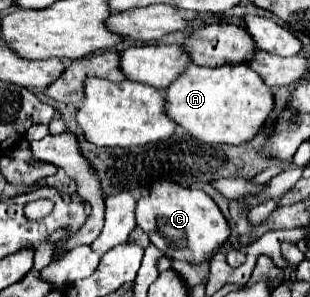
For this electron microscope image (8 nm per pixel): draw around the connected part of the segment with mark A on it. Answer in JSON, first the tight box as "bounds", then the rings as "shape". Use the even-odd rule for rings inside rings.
{"bounds":[166,64,274,144],"shape":[[[190,64],[166,90],[166,114],[204,144],[242,144],[252,140],[274,106],[272,90],[246,64],[206,68]]]}

